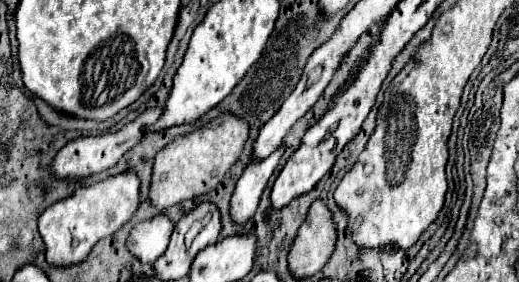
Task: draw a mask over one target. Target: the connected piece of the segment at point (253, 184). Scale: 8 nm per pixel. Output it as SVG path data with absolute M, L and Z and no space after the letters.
M280 145L272 155L260 161L258 159L250 161L250 165L244 169L242 177L236 183L236 191L230 203L230 213L234 221L244 223L254 215L254 209L258 207L262 191L266 189L266 183L274 173L282 155L284 155L284 145Z

